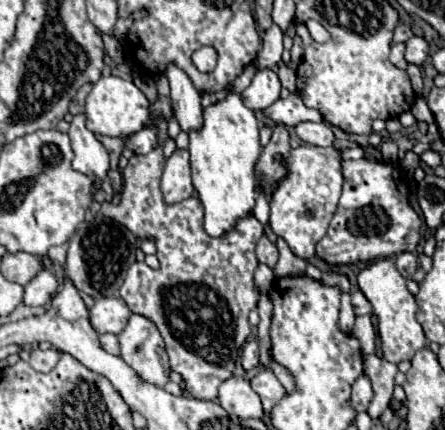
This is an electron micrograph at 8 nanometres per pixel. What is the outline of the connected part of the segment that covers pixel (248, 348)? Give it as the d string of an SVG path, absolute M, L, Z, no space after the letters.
M249 340L245 346L243 346L243 352L241 352L241 364L245 370L251 370L259 364L259 346L257 346L257 340Z

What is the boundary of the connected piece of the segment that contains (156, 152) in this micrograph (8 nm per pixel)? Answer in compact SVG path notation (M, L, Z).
M155 146L145 156L133 156L123 170L123 190L121 202L109 204L105 202L101 212L119 224L127 226L135 236L153 236L157 244L157 258L161 262L159 270L151 270L147 264L135 262L129 272L127 280L121 286L121 298L129 306L131 312L143 314L155 322L159 328L165 346L169 348L169 364L171 370L179 372L185 382L185 390L197 400L217 400L217 388L223 380L229 380L235 372L237 354L247 340L251 328L247 322L247 314L257 306L259 292L253 286L253 272L257 268L255 258L255 244L263 236L263 226L257 218L243 218L227 236L207 236L203 228L203 204L197 196L181 200L177 204L167 204L163 200L159 180L163 172L163 150Z

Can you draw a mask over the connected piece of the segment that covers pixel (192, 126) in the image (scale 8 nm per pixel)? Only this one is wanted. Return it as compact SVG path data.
M169 64L165 76L169 78L173 112L179 120L181 130L191 132L201 128L201 94L193 86L191 78L177 64Z

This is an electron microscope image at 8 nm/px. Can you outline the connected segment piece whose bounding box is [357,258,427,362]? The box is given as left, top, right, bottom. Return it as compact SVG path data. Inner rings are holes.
M381 258L363 268L357 276L361 292L367 296L367 300L373 306L373 314L379 320L379 338L381 338L381 350L385 360L389 362L401 362L411 360L417 350L421 350L427 340L423 334L421 324L417 322L417 304L413 294L407 290L407 280L397 270L393 258Z

